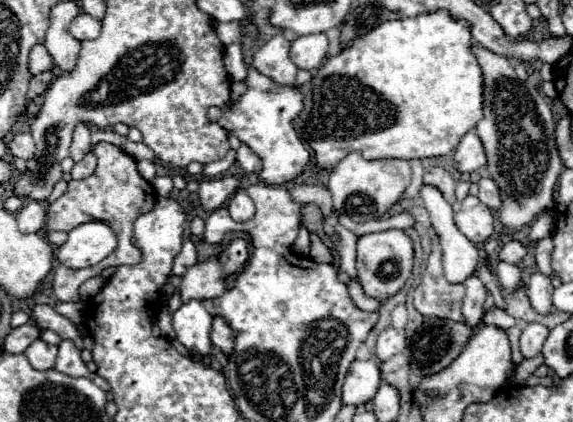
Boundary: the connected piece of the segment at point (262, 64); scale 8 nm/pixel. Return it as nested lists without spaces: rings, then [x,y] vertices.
[[[274,35],[264,45],[260,45],[254,53],[252,65],[260,73],[286,85],[294,83],[298,71],[298,67],[290,59],[290,41],[284,35]]]

